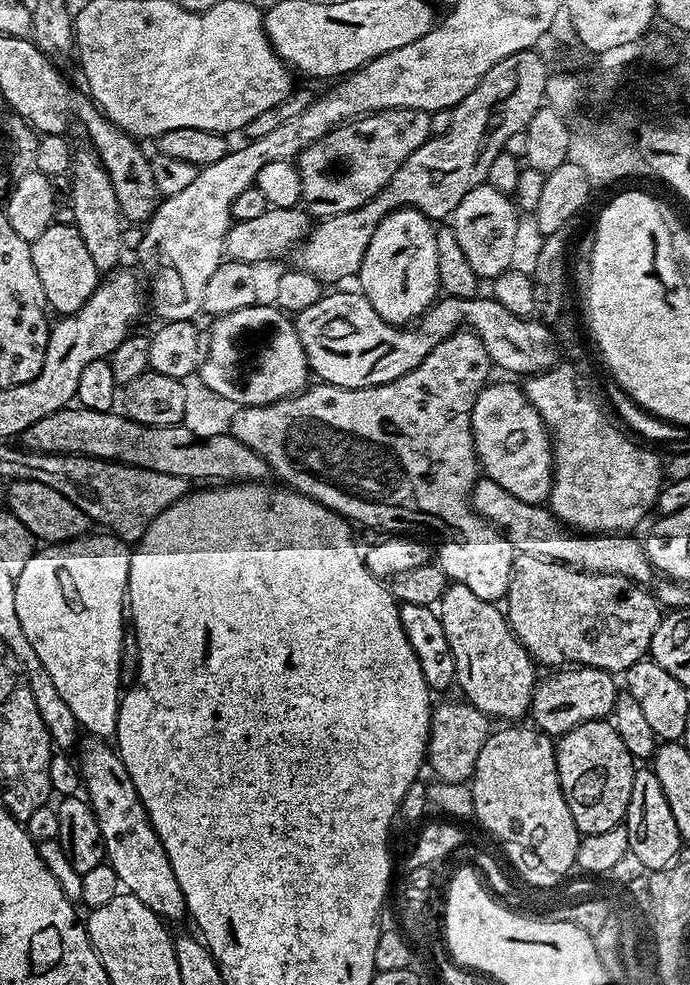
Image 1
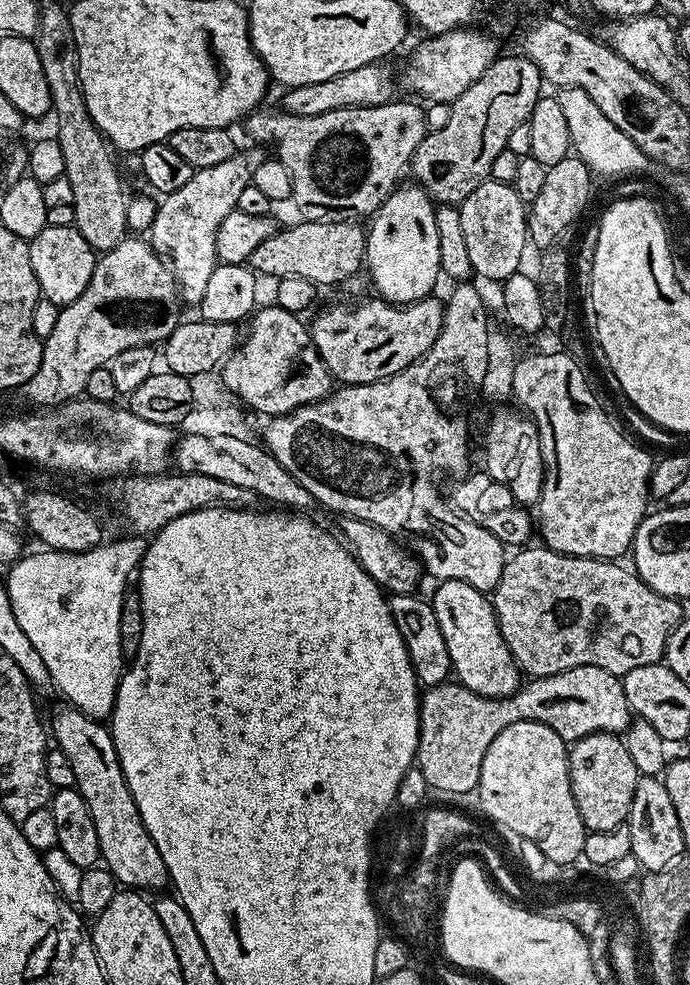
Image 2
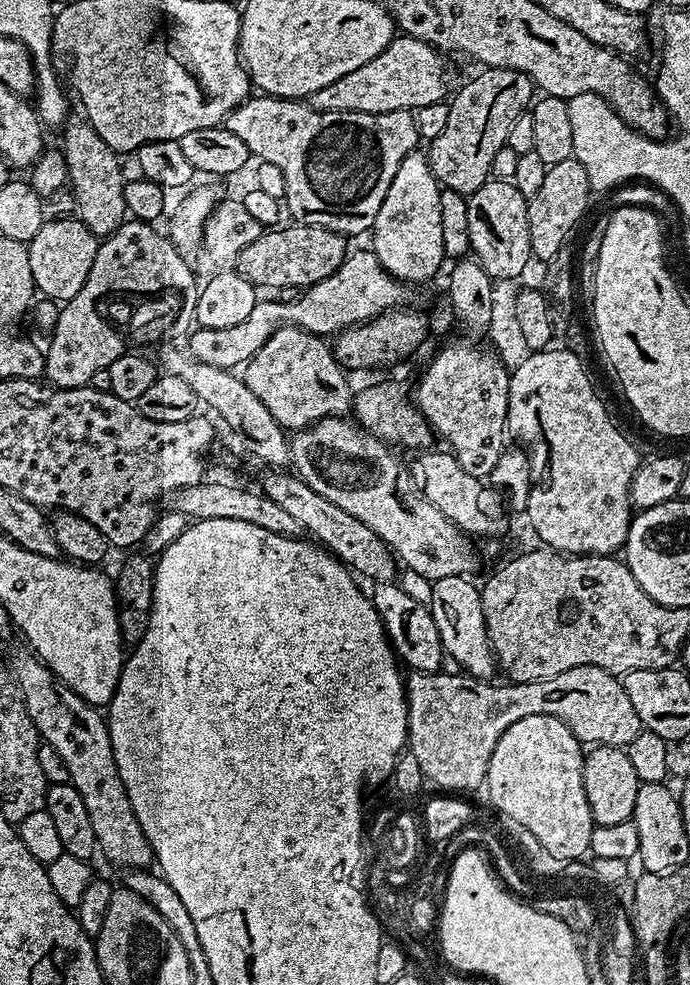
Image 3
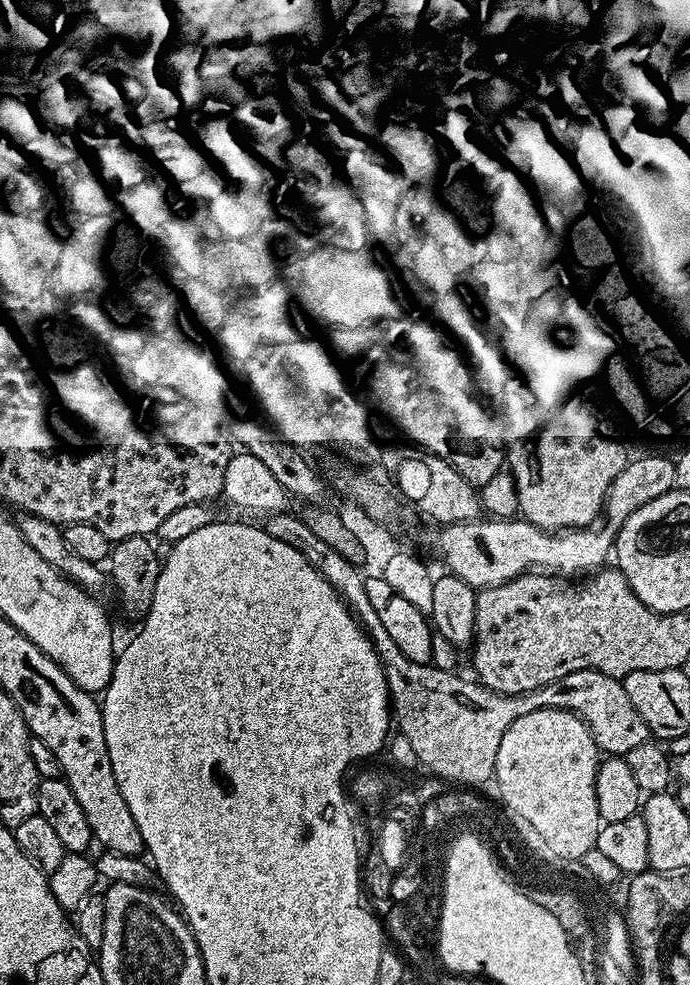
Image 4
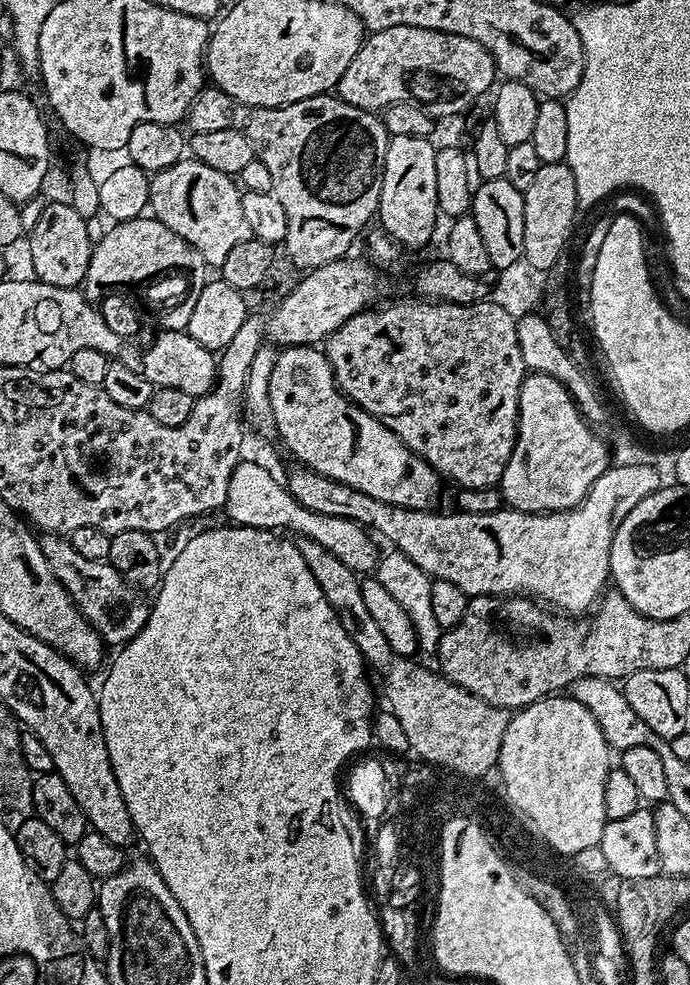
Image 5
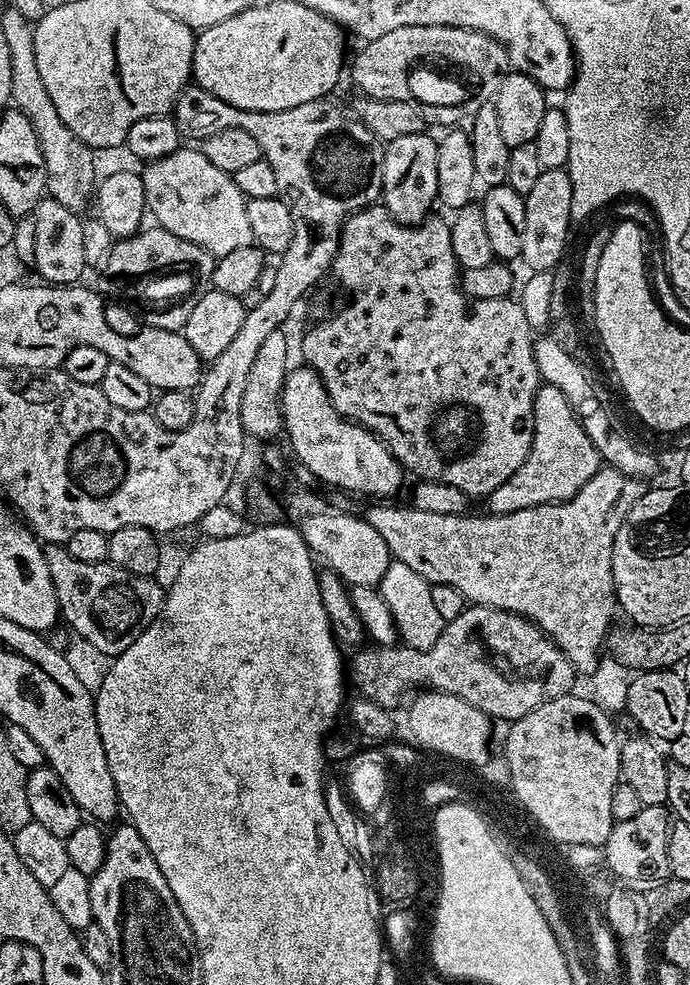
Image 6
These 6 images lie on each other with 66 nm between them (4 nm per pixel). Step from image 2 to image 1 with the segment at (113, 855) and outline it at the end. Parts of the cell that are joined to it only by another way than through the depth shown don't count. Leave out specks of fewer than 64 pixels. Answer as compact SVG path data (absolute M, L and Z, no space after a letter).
M88 738L84 744L84 753L78 756L78 767L83 791L85 793L88 791L87 802L92 807L92 813L98 818L98 830L102 830L104 855L107 863L111 864L114 874L118 874L121 885L131 895L136 896L138 902L150 906L150 910L154 910L154 914L161 920L171 922L171 920L185 919L188 907L178 886L178 878L174 878L174 866L170 866L170 858L150 822L142 798L138 798L138 790L122 762L119 751L107 739Z

